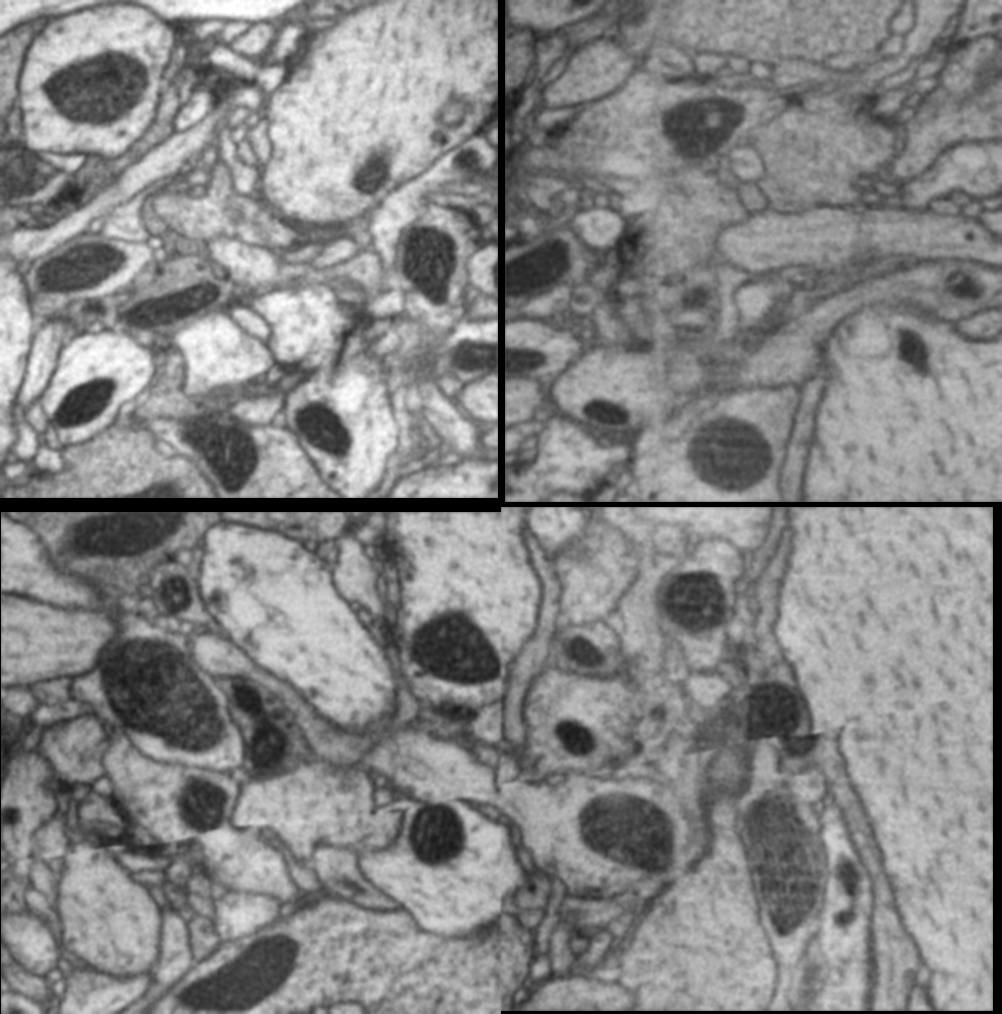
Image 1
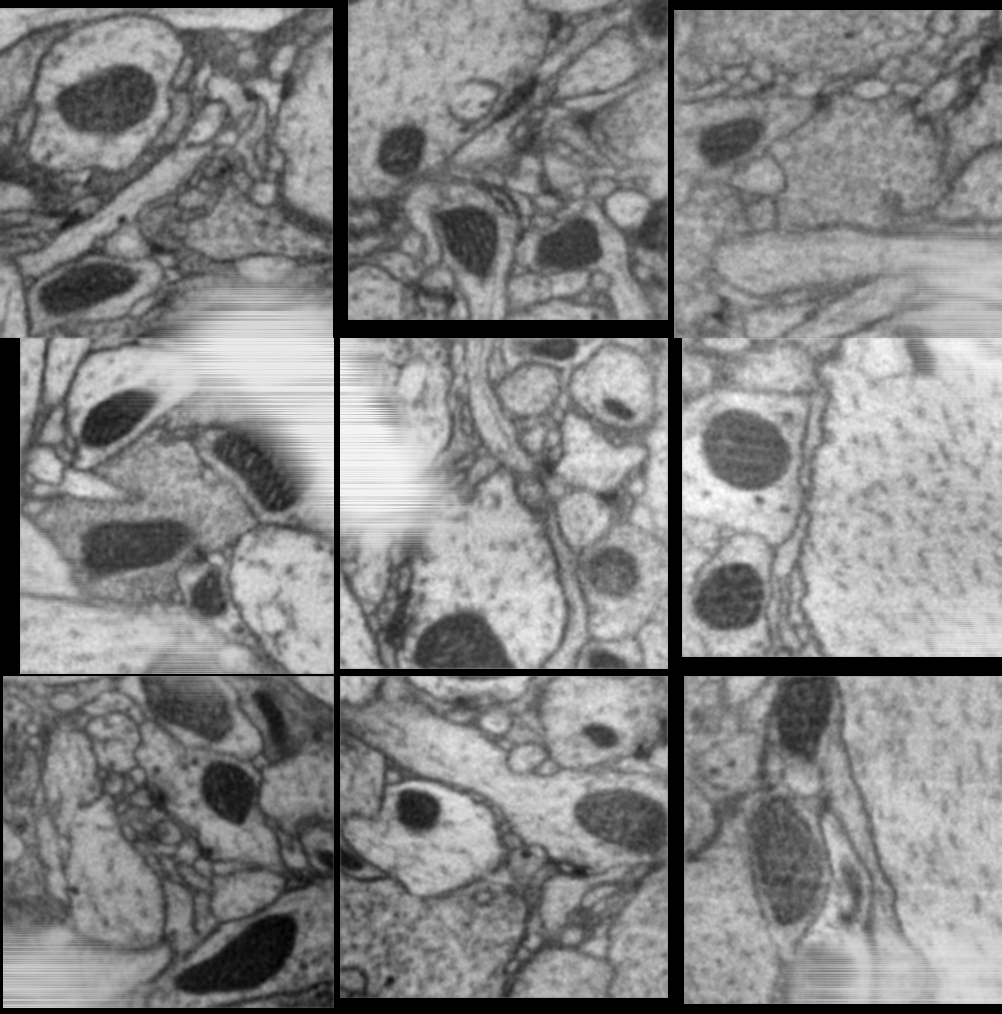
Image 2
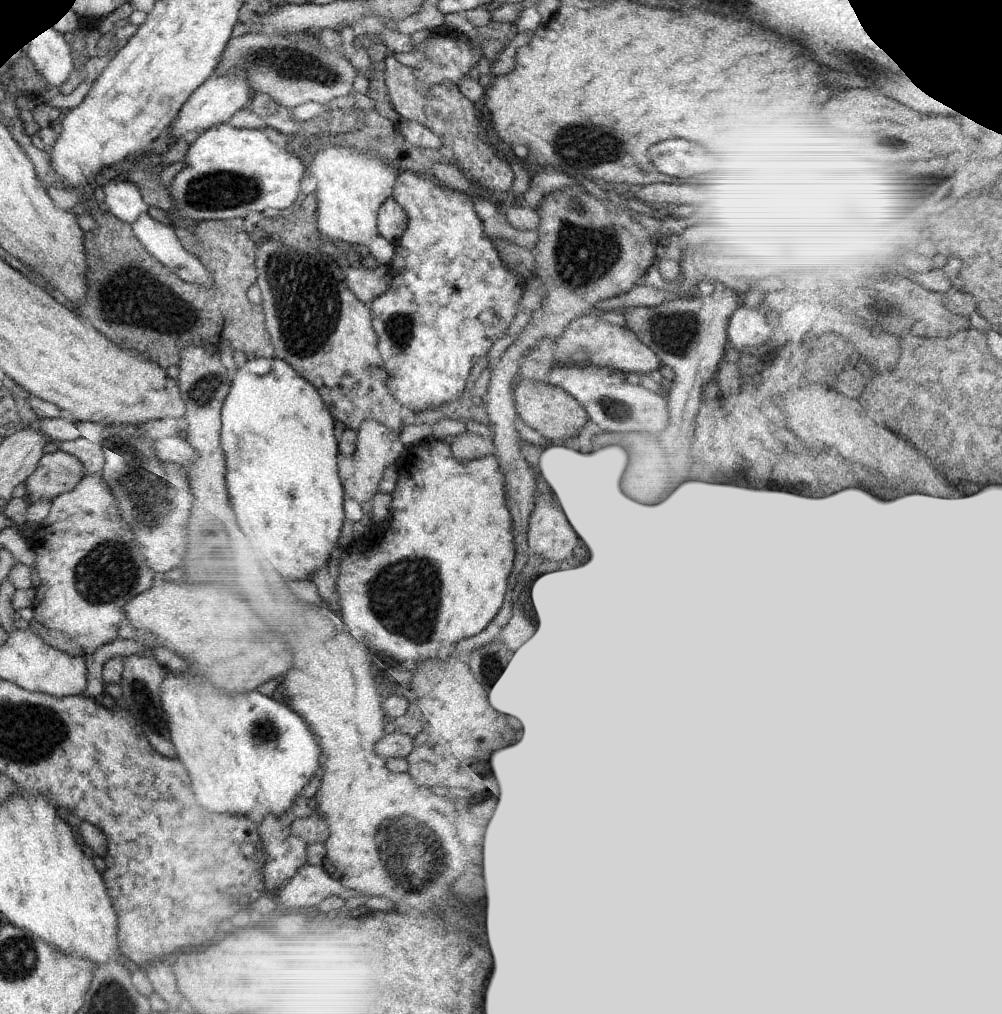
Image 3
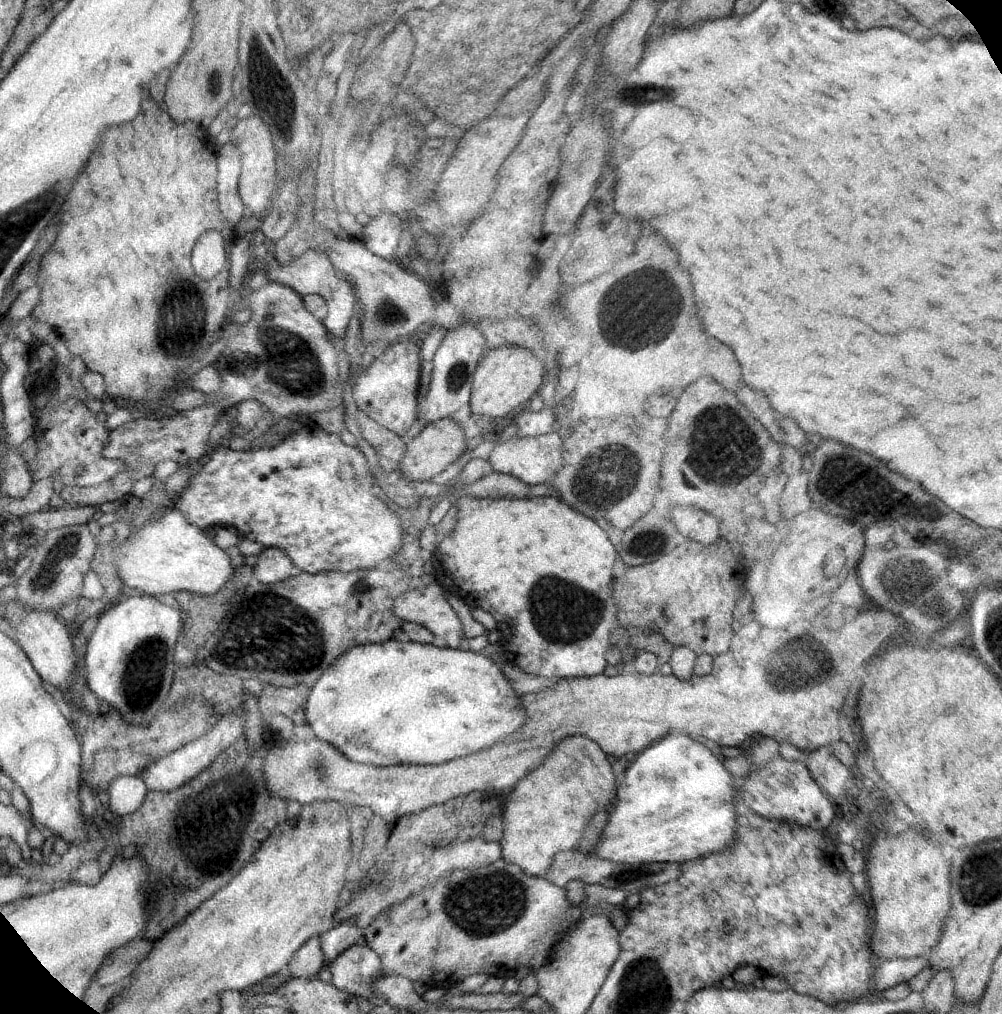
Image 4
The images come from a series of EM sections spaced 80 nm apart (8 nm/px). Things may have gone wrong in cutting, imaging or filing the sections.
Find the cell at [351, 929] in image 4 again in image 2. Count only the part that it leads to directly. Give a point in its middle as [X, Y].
[114, 702]

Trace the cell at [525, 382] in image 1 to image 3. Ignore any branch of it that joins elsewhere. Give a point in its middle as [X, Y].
[547, 409]

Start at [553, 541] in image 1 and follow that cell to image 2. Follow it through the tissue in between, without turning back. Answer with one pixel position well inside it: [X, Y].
[581, 519]

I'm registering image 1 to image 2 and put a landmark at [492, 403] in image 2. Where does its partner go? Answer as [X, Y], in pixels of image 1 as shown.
[444, 408]

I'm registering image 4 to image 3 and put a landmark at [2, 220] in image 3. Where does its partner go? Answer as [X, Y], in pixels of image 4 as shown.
[117, 931]

